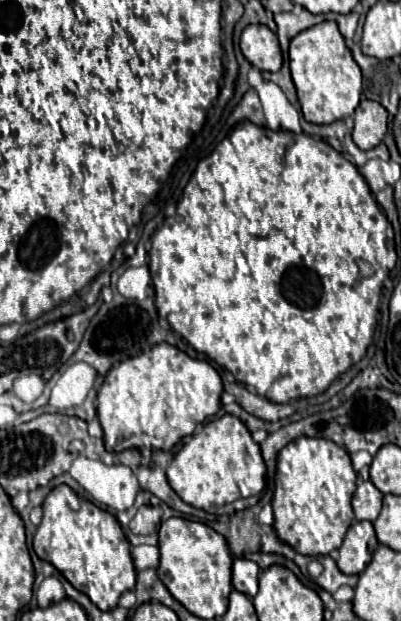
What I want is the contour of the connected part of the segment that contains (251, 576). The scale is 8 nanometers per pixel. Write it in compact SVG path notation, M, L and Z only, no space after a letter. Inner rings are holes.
M235 559L233 561L233 589L253 597L257 593L257 577L259 565L249 559Z

